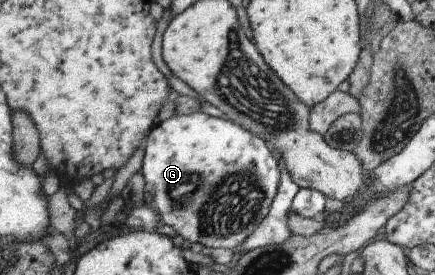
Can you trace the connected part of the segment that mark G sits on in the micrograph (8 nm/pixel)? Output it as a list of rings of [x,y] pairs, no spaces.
[[[195,112],[174,114],[154,126],[146,139],[140,171],[145,180],[146,199],[161,213],[163,225],[170,226],[185,242],[201,243],[212,249],[223,247],[238,254],[247,237],[255,233],[272,209],[281,185],[280,162],[275,151],[259,135],[229,119]]]

